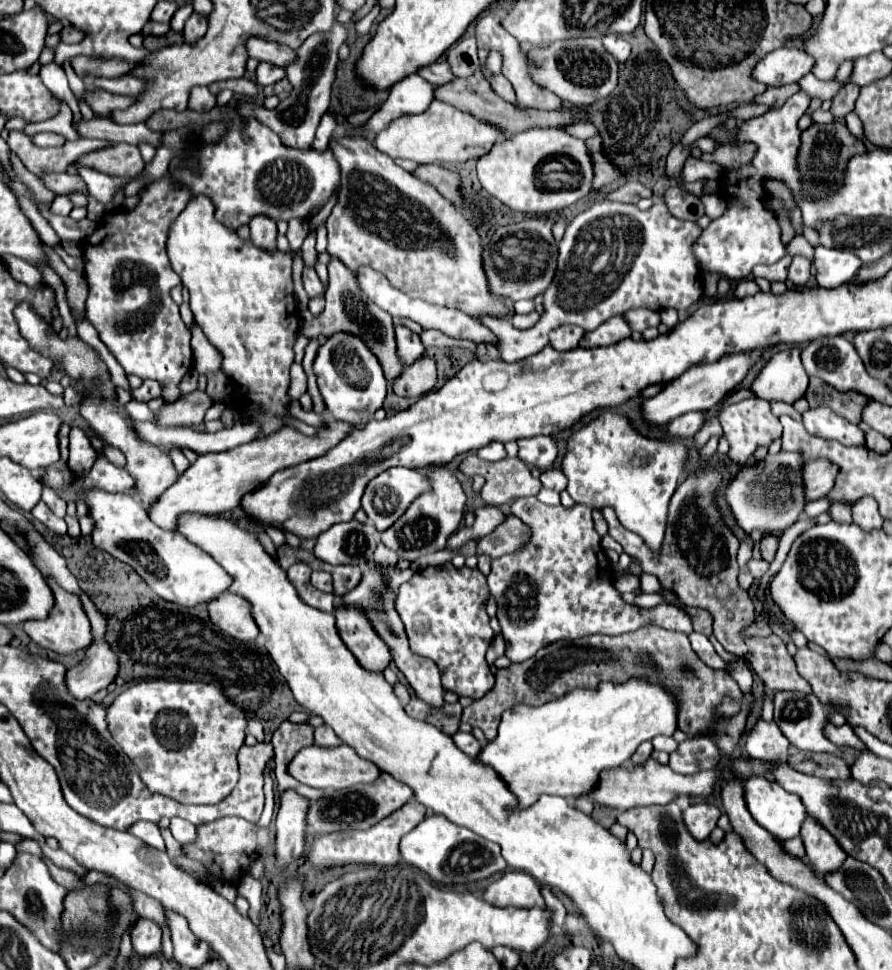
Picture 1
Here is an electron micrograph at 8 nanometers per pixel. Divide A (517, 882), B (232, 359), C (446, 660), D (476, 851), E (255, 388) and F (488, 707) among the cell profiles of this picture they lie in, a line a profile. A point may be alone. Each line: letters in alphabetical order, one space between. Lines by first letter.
A
B E
C
D
F

